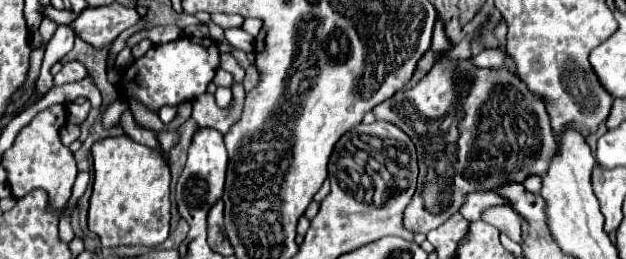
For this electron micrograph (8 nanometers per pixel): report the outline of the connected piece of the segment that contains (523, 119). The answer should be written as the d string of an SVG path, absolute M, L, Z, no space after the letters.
M438 16L432 50L436 54L432 70L410 90L400 90L374 108L378 120L388 120L402 128L418 150L418 188L412 204L404 210L408 232L428 234L452 214L456 214L466 194L490 192L500 184L522 184L528 176L548 170L548 160L556 152L550 118L540 100L508 68L476 68L470 58L456 68L440 64L440 56L454 48Z

